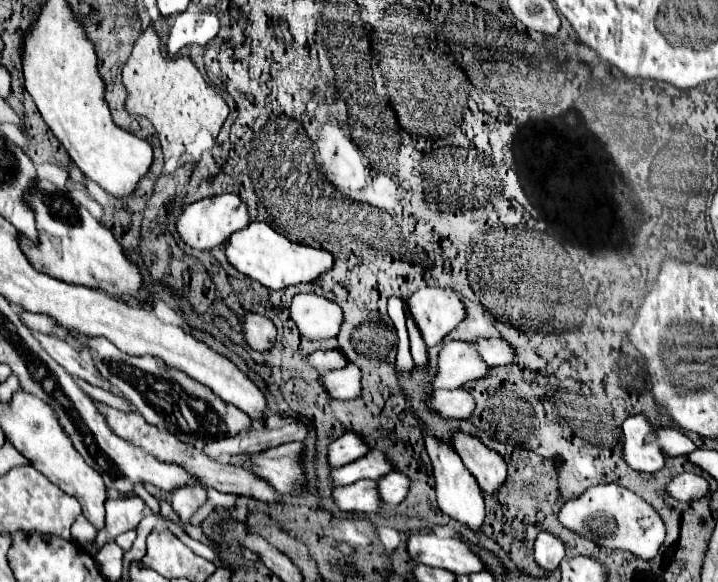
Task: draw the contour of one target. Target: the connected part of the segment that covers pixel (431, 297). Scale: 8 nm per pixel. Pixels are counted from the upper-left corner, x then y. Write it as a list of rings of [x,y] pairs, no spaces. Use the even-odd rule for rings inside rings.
[[[419,288],[407,304],[411,304],[411,314],[429,348],[437,346],[467,316],[463,296],[453,288]]]

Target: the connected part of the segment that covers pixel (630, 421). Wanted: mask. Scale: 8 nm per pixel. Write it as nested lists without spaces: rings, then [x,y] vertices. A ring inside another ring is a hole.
[[[643,412],[629,416],[623,424],[623,432],[625,432],[623,458],[627,460],[627,464],[633,470],[639,470],[639,472],[657,472],[663,468],[665,456],[685,456],[695,450],[693,440],[689,436],[685,436],[683,430],[673,428],[673,426],[653,428],[653,424],[647,420],[647,416]]]

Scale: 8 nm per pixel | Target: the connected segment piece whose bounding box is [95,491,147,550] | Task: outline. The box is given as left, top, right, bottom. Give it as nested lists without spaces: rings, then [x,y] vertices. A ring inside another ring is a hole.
[[[134,491],[133,495],[133,498],[107,498],[105,500],[107,528],[105,528],[105,532],[99,532],[95,538],[97,550],[107,542],[107,538],[115,538],[121,532],[137,528],[147,504]]]

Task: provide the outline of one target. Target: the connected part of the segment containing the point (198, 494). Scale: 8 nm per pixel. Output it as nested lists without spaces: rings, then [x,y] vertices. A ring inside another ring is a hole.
[[[187,484],[187,488],[179,488],[171,494],[171,508],[181,520],[181,528],[191,524],[191,518],[195,512],[207,502],[207,492],[203,486],[197,484]]]

